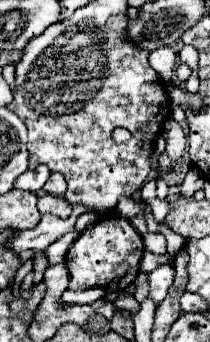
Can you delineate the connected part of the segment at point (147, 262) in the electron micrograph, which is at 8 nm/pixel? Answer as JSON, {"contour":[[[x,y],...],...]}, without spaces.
{"contour":[[[144,251],[141,262],[140,271],[149,273],[160,265],[169,264],[174,255],[166,253],[164,255],[154,255],[148,251]]]}

